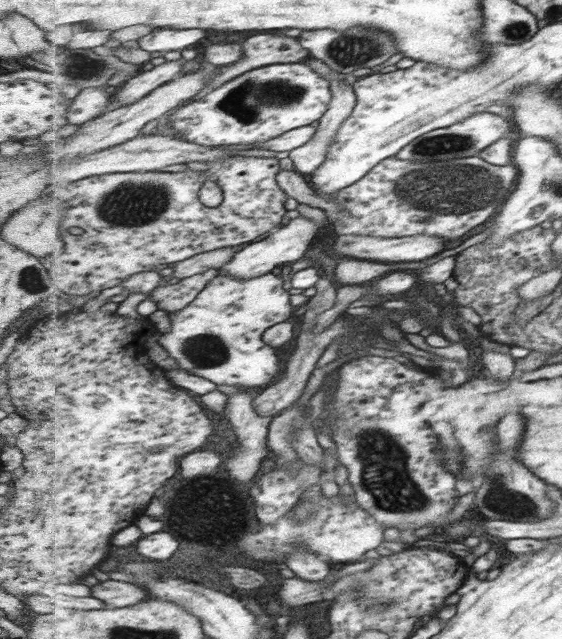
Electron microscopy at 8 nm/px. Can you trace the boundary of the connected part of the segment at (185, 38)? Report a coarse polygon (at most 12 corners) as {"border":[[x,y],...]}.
{"border":[[156,29],[138,40],[142,50],[172,52],[206,43],[206,30]]}

